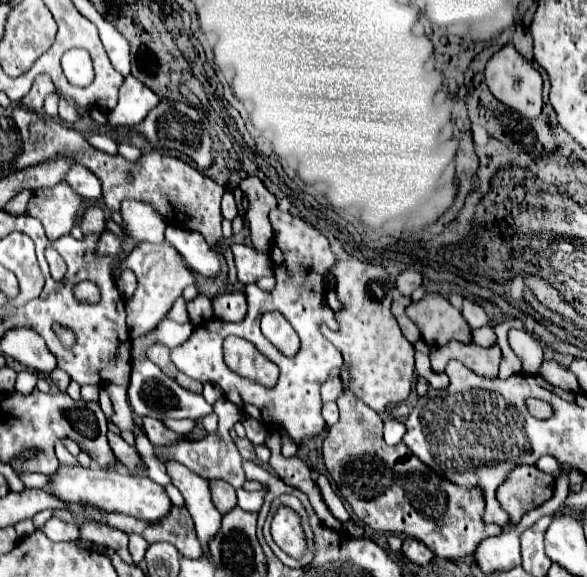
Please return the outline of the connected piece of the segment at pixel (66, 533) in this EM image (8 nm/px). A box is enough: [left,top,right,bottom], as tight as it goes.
[42,518,78,542]

